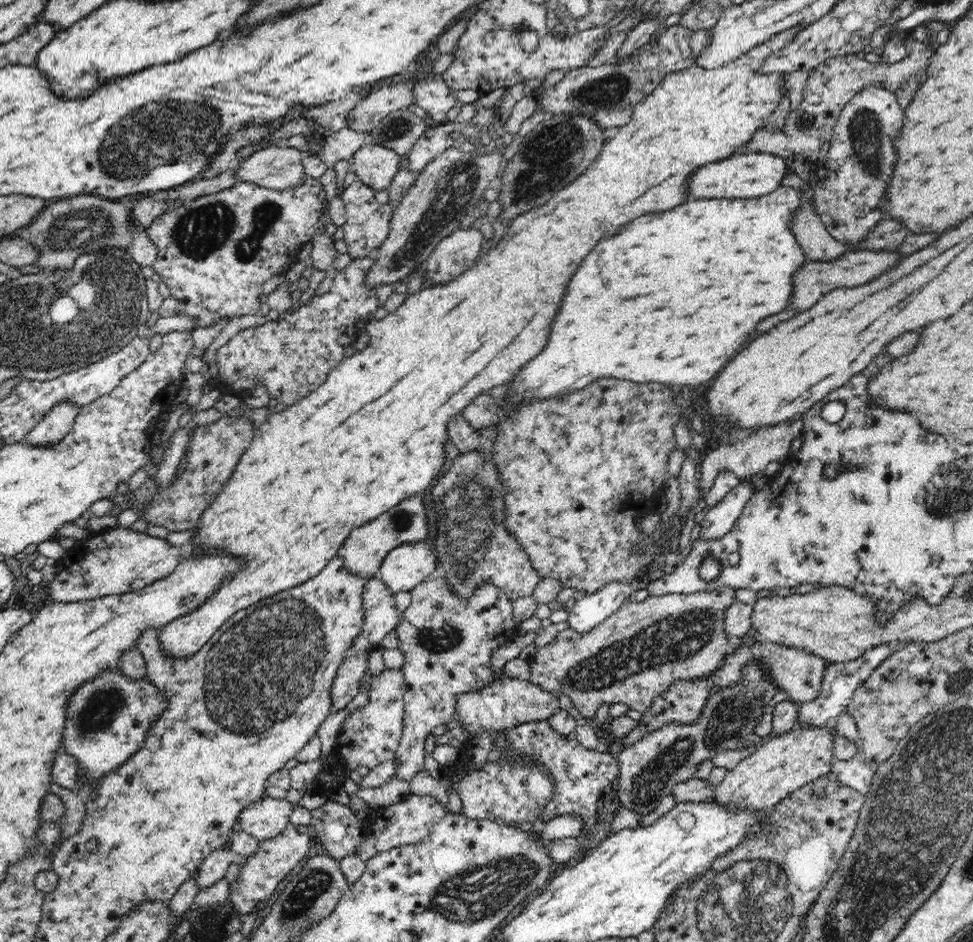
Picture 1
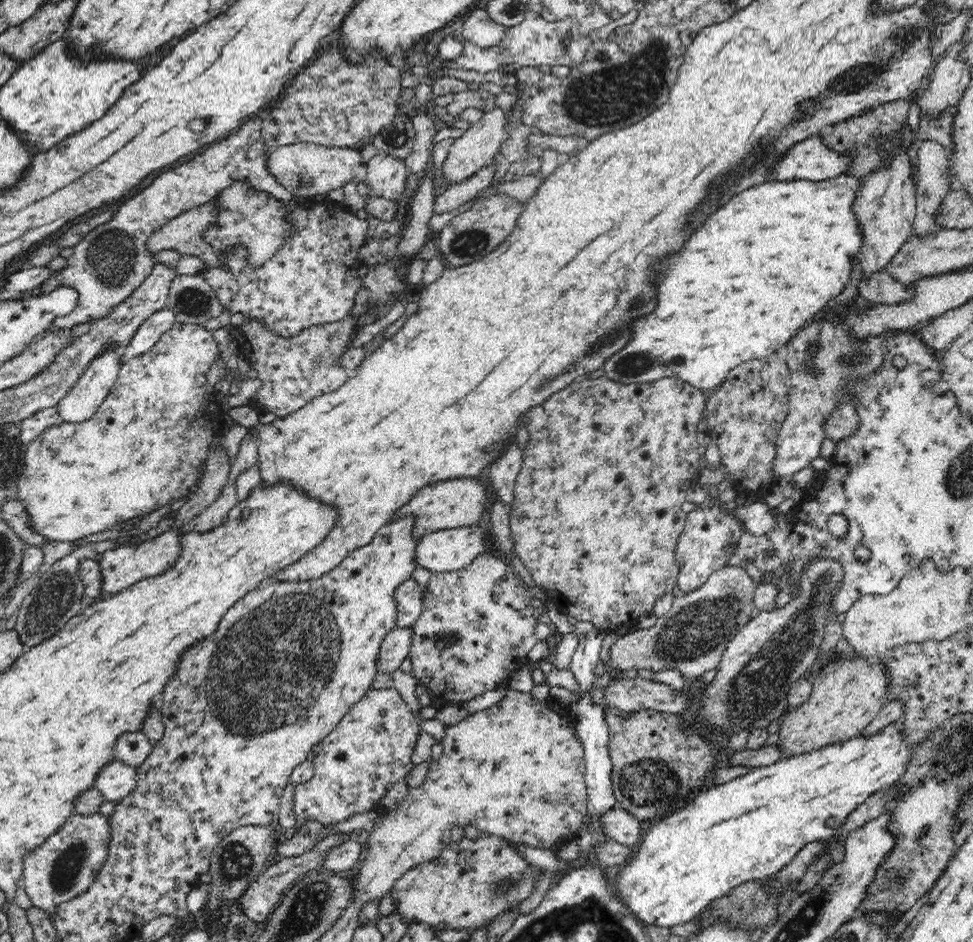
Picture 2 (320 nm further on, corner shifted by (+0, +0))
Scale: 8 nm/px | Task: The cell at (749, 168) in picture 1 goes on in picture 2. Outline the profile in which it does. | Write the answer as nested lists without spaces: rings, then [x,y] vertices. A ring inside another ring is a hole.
[[[816,135],[796,144],[771,173],[775,181],[829,180],[848,175],[852,161],[849,154],[830,149],[824,144],[824,138]]]

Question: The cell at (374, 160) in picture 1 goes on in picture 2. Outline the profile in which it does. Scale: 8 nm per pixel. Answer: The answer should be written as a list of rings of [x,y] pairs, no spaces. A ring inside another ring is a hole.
[[[380,152],[365,167],[367,174],[364,183],[370,188],[372,196],[394,201],[401,207],[407,205],[405,190],[409,174],[405,160]]]

